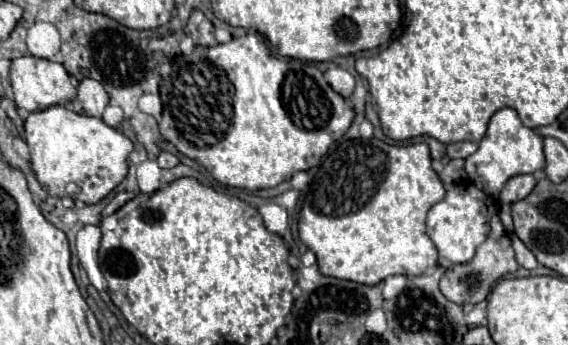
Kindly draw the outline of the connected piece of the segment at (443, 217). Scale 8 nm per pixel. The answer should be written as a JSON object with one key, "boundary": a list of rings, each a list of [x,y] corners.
{"boundary":[[[470,181],[454,185],[446,197],[428,211],[426,229],[428,237],[434,241],[440,253],[438,262],[441,266],[448,269],[453,263],[468,263],[474,257],[478,245],[482,245],[490,233],[490,211],[486,205],[486,195]]]}

